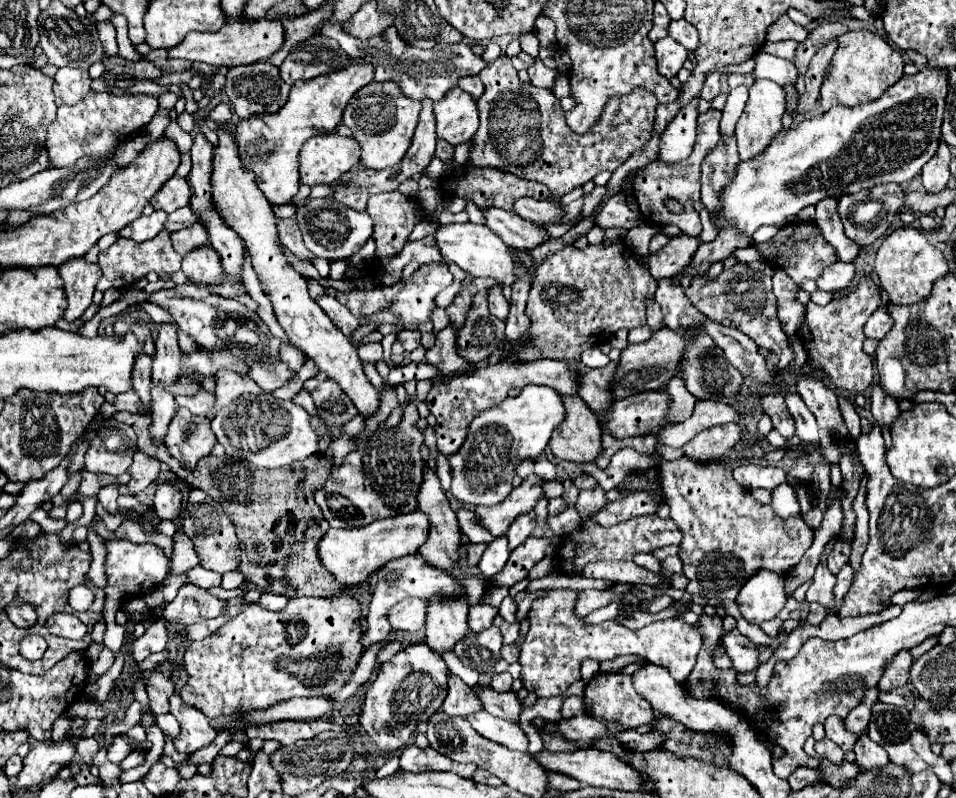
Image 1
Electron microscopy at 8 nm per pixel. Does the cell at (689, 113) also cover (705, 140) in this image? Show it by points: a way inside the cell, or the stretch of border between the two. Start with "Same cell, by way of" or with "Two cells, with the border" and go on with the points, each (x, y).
Two cells, with the border (658, 158), (663, 163), (668, 164), (673, 164), (676, 162), (680, 162), (680, 160), (688, 159), (691, 156), (696, 141), (697, 123), (700, 116)

